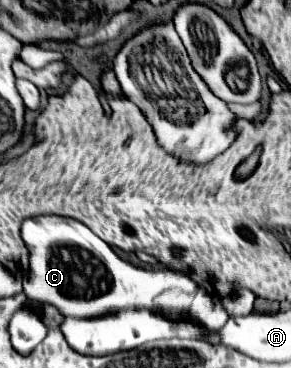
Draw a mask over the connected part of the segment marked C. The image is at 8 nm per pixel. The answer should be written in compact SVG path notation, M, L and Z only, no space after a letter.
M41 215L35 219L27 219L21 227L21 237L31 253L29 275L23 283L23 291L31 301L43 301L55 305L67 317L97 317L121 309L151 309L155 313L167 313L167 317L191 317L191 321L199 321L205 329L215 335L227 323L229 315L221 307L219 299L213 293L203 291L195 281L191 281L185 273L175 273L171 269L141 269L123 261L103 239L99 239L91 229L83 223L71 221L59 215Z

